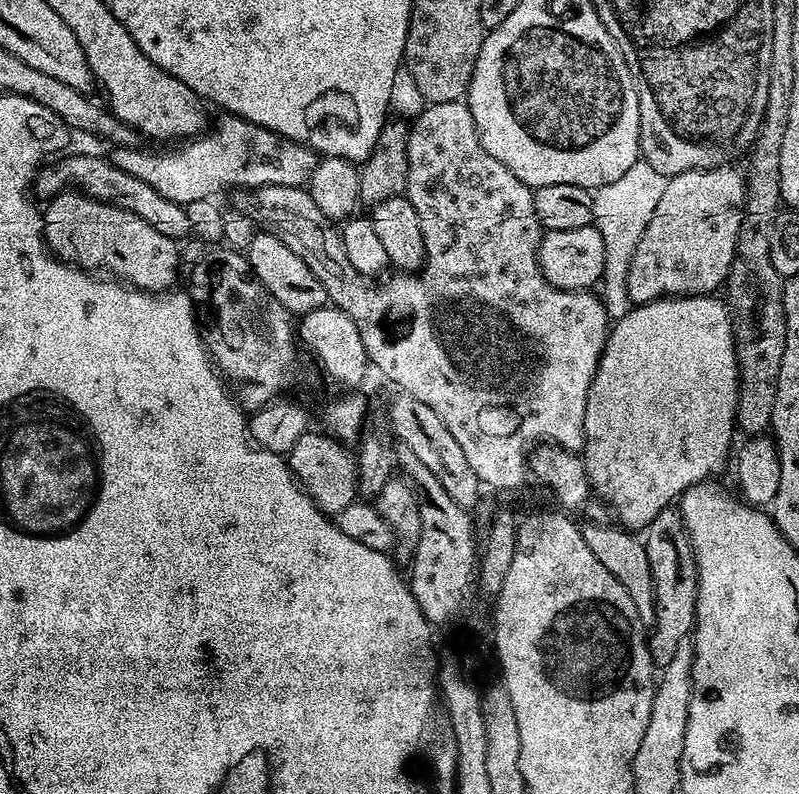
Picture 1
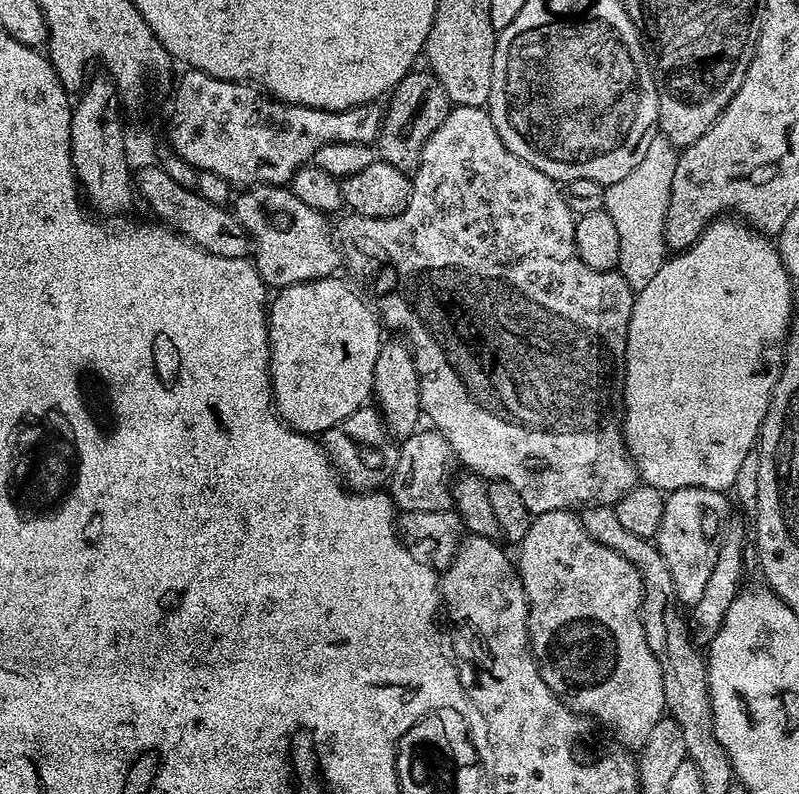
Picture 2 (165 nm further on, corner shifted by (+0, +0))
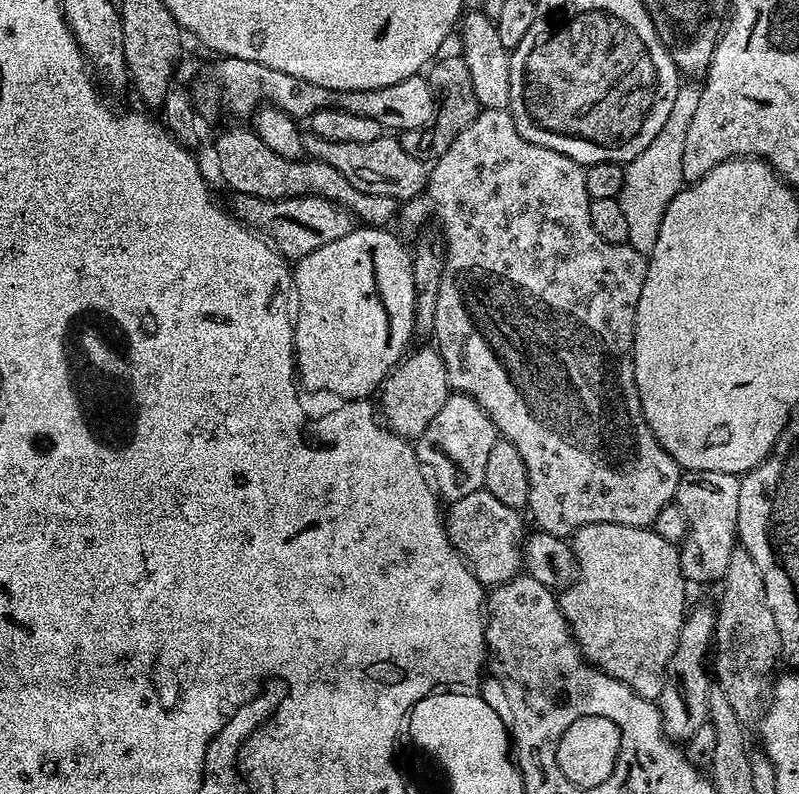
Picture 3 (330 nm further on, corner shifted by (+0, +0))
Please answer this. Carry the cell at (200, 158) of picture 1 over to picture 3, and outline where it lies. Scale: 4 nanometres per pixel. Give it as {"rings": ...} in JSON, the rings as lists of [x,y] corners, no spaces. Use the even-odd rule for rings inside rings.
{"rings":[[[225,56],[215,62],[217,64],[210,65],[190,84],[192,102],[201,115],[207,118],[219,114],[220,103],[224,103],[234,115],[248,118],[261,102],[280,108],[293,118],[307,118],[323,108],[346,110],[350,114],[362,114],[362,118],[374,118],[374,122],[378,122],[385,130],[395,130],[400,134],[425,126],[433,118],[434,89],[420,74],[394,82],[394,86],[340,92],[336,88],[314,86],[314,82],[306,82],[306,78],[294,78],[288,72],[270,70],[270,66],[246,62],[242,58]]]}

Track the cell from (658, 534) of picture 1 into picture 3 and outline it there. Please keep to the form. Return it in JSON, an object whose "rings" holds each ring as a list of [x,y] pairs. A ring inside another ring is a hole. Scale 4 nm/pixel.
{"rings":[[[722,470],[684,472],[678,482],[674,503],[682,510],[688,523],[688,533],[679,545],[680,565],[685,581],[708,584],[726,574],[731,552],[738,546],[738,490],[740,476]]]}

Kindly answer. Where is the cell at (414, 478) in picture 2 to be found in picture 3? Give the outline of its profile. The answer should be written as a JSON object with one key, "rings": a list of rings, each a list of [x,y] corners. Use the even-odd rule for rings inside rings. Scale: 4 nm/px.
{"rings":[[[463,394],[449,395],[448,401],[438,410],[438,415],[415,441],[416,457],[437,493],[445,501],[466,498],[474,490],[484,487],[486,461],[490,449],[496,445],[498,433],[494,422],[473,396]]]}

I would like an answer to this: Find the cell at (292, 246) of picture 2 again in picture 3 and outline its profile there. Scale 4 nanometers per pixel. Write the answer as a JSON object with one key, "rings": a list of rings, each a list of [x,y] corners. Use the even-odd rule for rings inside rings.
{"rings":[[[251,127],[228,128],[216,140],[216,160],[220,163],[220,176],[232,187],[233,193],[254,194],[263,200],[281,200],[284,196],[325,196],[327,200],[342,205],[353,213],[357,221],[368,226],[388,226],[391,220],[398,216],[398,202],[394,198],[386,198],[386,194],[362,194],[346,178],[346,174],[339,172],[334,166],[315,158],[301,158],[291,160],[282,158],[282,154],[276,154],[258,138]]]}

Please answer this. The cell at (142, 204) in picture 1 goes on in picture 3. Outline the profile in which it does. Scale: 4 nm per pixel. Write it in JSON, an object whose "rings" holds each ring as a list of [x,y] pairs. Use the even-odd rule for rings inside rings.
{"rings":[[[237,192],[229,197],[226,204],[232,215],[263,236],[289,262],[301,260],[306,254],[326,246],[326,242],[350,234],[354,227],[353,213],[325,196],[284,196],[281,200],[263,200],[254,194]]]}

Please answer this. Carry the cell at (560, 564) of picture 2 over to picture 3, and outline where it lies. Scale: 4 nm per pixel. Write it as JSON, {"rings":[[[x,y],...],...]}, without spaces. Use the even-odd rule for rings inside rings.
{"rings":[[[602,522],[582,526],[570,537],[578,569],[575,580],[559,593],[560,609],[568,623],[571,639],[589,664],[621,680],[642,698],[659,701],[670,654],[678,646],[678,634],[686,615],[686,581],[680,565],[679,547],[662,538],[651,527],[635,528]]]}

